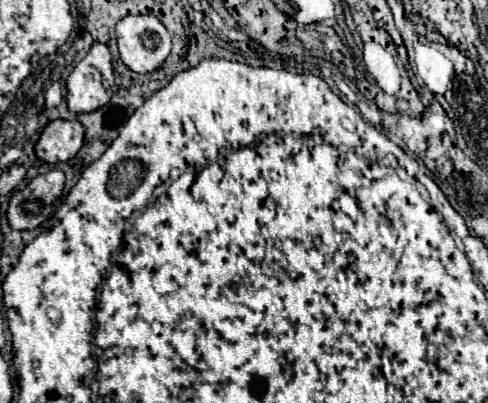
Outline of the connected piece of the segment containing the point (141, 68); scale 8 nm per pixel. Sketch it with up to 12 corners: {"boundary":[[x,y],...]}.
{"boundary":[[154,16],[116,24],[120,60],[156,70],[172,38]]}

